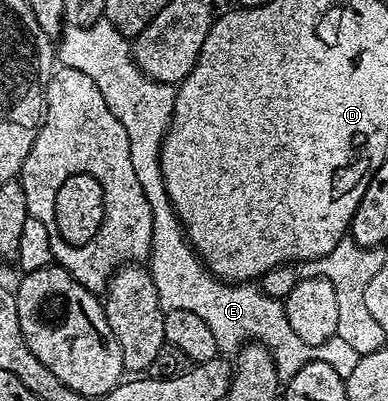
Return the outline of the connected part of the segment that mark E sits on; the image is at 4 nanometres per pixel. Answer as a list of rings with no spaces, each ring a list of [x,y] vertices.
[[[102,18],[91,26],[82,28],[66,27],[62,31],[59,39],[55,44],[55,56],[64,67],[78,68],[99,86],[99,94],[111,106],[111,114],[123,122],[123,130],[127,130],[127,142],[131,142],[131,167],[135,170],[139,178],[139,186],[143,186],[143,194],[147,194],[147,202],[151,206],[153,215],[153,225],[151,226],[151,250],[147,257],[147,267],[151,278],[155,282],[155,294],[159,294],[159,306],[161,311],[166,313],[171,310],[191,310],[191,314],[196,314],[198,318],[203,318],[207,322],[211,335],[214,336],[218,349],[225,348],[236,349],[246,342],[256,342],[262,344],[266,350],[273,356],[275,370],[277,371],[278,381],[287,382],[303,366],[307,366],[309,360],[319,359],[327,362],[331,370],[340,376],[349,376],[355,370],[355,362],[359,362],[361,357],[343,338],[337,335],[332,336],[327,342],[322,344],[308,344],[291,330],[291,322],[287,322],[285,317],[285,305],[280,299],[268,296],[265,292],[260,292],[253,282],[226,282],[218,280],[208,268],[205,267],[204,260],[193,250],[192,244],[189,243],[182,227],[181,221],[177,219],[175,210],[169,201],[169,195],[163,182],[161,173],[161,144],[165,140],[165,135],[169,129],[169,123],[173,117],[173,107],[177,97],[177,89],[174,85],[164,84],[158,80],[151,79],[139,66],[133,61],[133,49],[130,41],[111,22]]]

